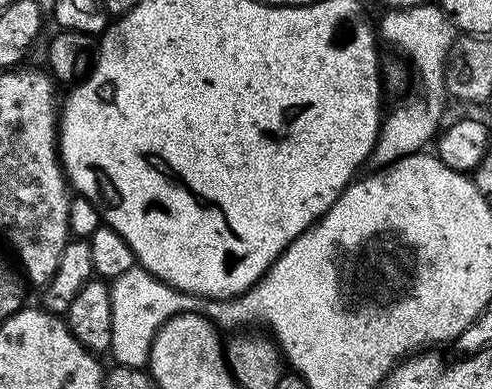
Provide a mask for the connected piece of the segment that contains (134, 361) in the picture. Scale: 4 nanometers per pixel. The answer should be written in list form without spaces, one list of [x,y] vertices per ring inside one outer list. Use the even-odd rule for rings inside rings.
[[[142,268],[125,272],[125,276],[117,276],[110,283],[110,288],[111,303],[113,304],[113,340],[109,354],[110,357],[115,357],[114,361],[120,366],[146,367],[147,357],[151,355],[151,345],[157,336],[157,332],[173,316],[196,309],[196,295],[182,294],[180,290],[175,290],[169,284],[157,280],[148,270]]]

